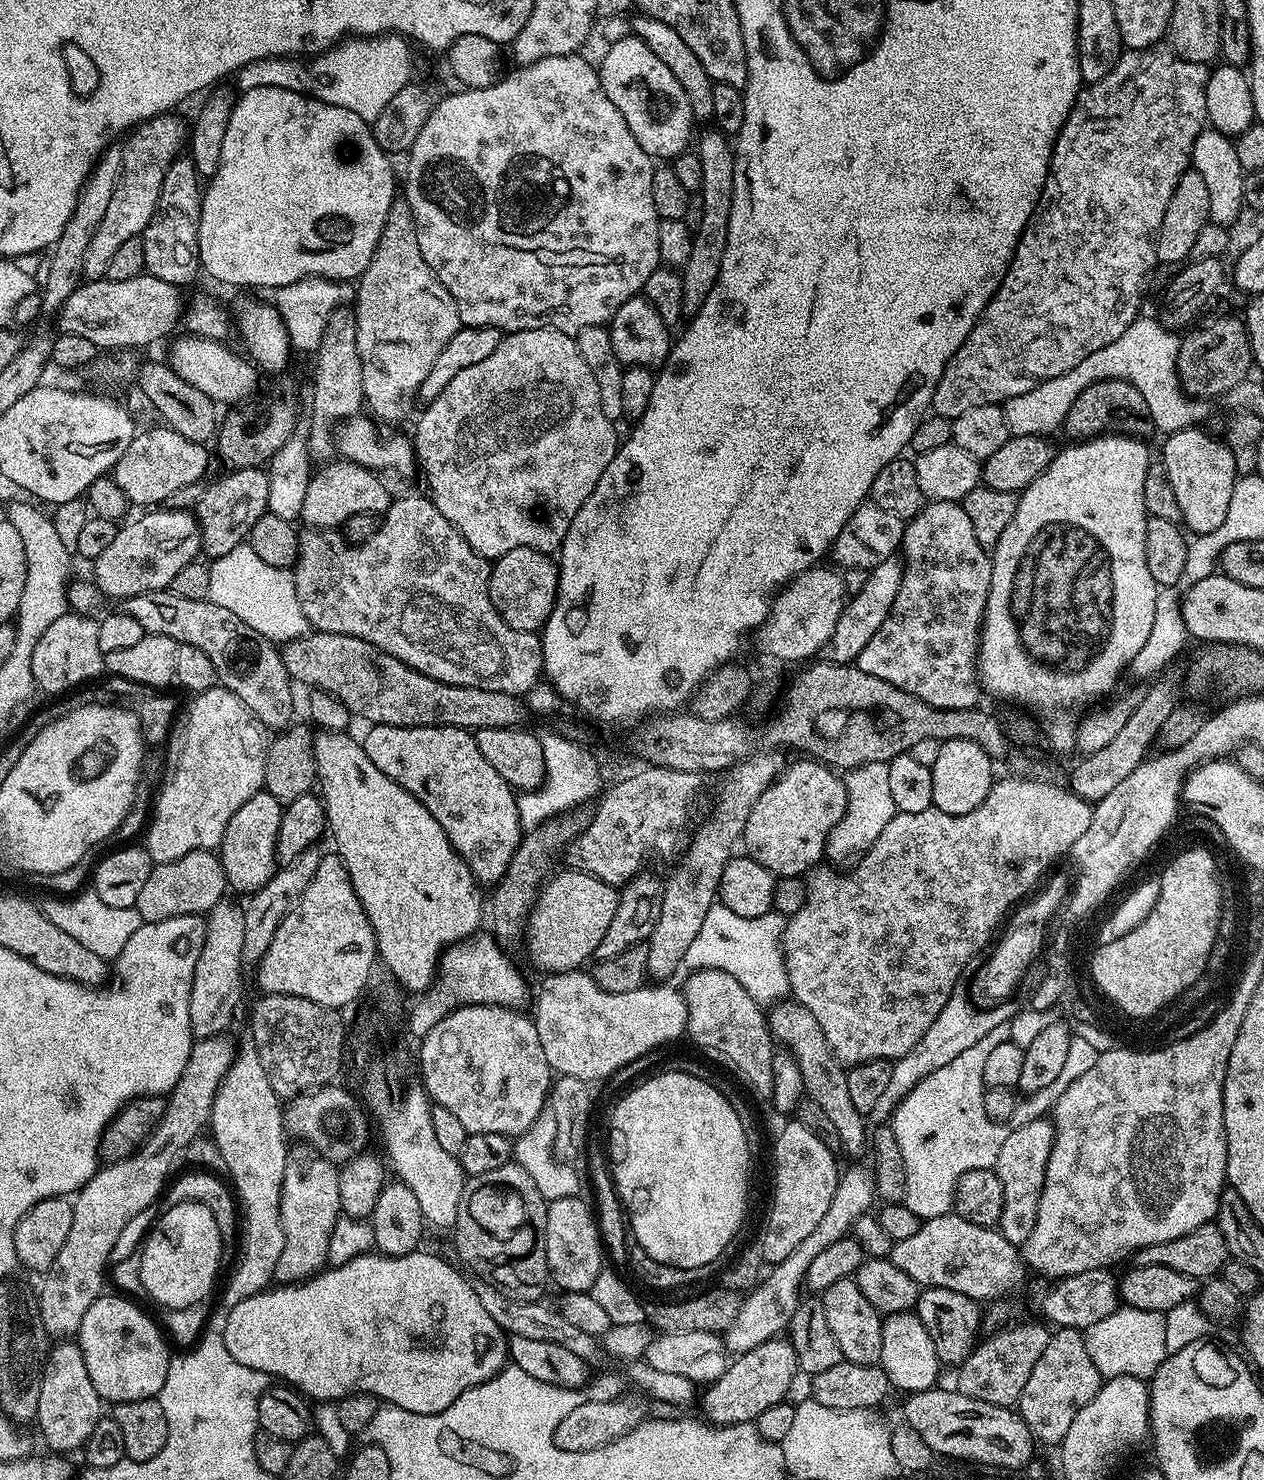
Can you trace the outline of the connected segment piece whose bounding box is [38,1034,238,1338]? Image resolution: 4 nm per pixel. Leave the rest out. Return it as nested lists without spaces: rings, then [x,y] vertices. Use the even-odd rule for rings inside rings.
[[[217,1034],[193,1043],[186,1070],[182,1070],[178,1082],[167,1093],[162,1118],[148,1139],[125,1160],[104,1164],[75,1193],[70,1234],[66,1234],[66,1243],[58,1250],[58,1258],[54,1258],[43,1277],[44,1285],[38,1295],[38,1320],[49,1337],[68,1338],[79,1333],[86,1310],[90,1310],[92,1303],[105,1291],[104,1280],[106,1284],[106,1273],[110,1268],[108,1255],[115,1250],[120,1235],[139,1212],[146,1211],[159,1196],[161,1199],[172,1163],[179,1161],[186,1145],[205,1131],[212,1119],[218,1086],[238,1055],[237,1045],[232,1045],[230,1037]]]

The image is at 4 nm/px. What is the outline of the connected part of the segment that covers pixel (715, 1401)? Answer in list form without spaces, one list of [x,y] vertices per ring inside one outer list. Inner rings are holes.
[[[777,1338],[762,1342],[749,1352],[741,1352],[729,1363],[725,1372],[715,1383],[709,1383],[703,1389],[703,1419],[713,1426],[726,1424],[751,1424],[770,1406],[781,1403],[798,1377],[796,1355],[791,1340]]]

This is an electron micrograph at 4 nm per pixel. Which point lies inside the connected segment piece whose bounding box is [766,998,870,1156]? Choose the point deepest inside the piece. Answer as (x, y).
(824, 1077)

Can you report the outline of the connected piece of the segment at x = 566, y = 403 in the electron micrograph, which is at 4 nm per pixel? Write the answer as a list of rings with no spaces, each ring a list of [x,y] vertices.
[[[535,328],[521,332],[509,332],[501,335],[494,354],[482,358],[474,366],[466,366],[466,370],[459,374],[442,390],[438,398],[427,401],[424,413],[416,424],[414,447],[419,471],[424,471],[424,480],[428,483],[426,489],[434,506],[457,528],[466,538],[466,542],[477,554],[489,562],[495,562],[500,557],[510,554],[510,550],[519,548],[533,548],[539,552],[555,553],[566,538],[566,530],[570,530],[570,522],[574,522],[574,514],[582,510],[586,498],[594,494],[594,486],[598,486],[598,478],[602,478],[602,470],[610,466],[618,447],[616,440],[617,425],[602,410],[602,402],[598,398],[598,382],[594,382],[594,374],[590,374],[590,366],[578,354],[575,335],[554,330],[553,328]]]

